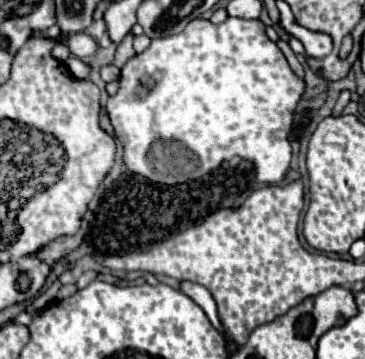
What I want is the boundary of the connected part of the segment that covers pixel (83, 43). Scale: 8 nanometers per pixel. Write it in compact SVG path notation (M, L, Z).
M75 33L75 35L69 37L69 49L71 49L71 53L73 53L75 57L79 57L79 59L93 55L93 53L97 51L97 47L99 47L99 45L93 41L93 37L89 37L89 35L85 35L85 33Z

